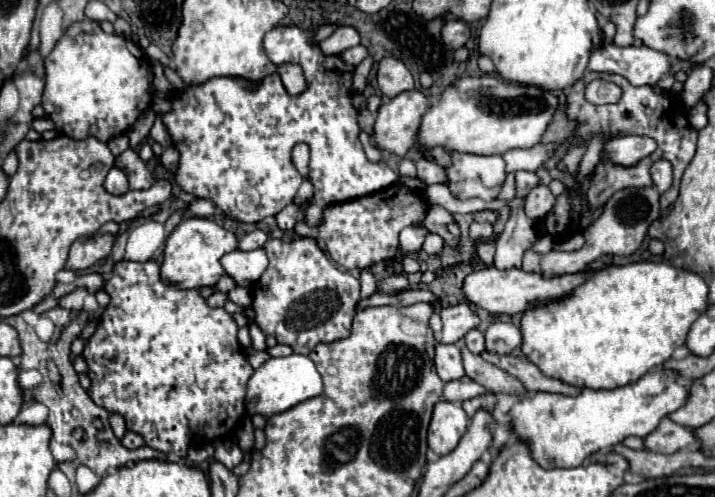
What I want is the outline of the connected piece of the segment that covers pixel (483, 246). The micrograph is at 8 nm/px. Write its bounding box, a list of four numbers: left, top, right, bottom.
[476,239,496,267]

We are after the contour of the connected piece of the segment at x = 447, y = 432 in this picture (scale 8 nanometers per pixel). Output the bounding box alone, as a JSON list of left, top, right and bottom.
[428,401,468,455]

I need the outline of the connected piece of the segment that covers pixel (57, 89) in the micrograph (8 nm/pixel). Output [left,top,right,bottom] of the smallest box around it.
[42,21,150,141]

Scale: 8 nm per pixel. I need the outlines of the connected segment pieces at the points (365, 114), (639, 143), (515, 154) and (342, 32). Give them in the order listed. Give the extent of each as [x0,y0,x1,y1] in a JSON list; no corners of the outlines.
[[358,109,374,135],[606,135,656,165],[502,145,554,173],[318,27,360,57]]

